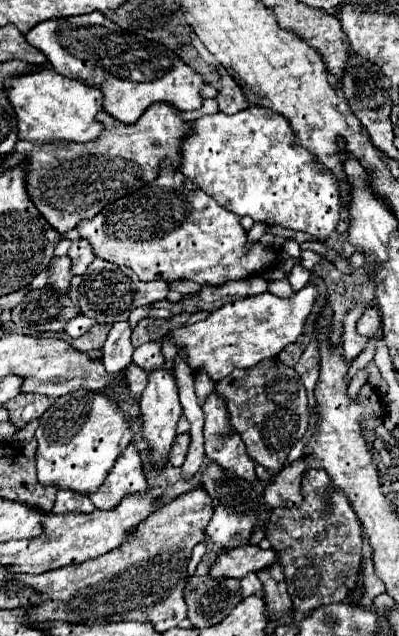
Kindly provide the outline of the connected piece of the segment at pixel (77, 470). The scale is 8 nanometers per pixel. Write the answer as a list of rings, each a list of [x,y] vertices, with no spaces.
[[[86,389],[58,397],[40,417],[36,429],[38,481],[78,495],[90,495],[100,489],[118,455],[130,445],[130,439],[132,433],[124,413],[108,397]]]

